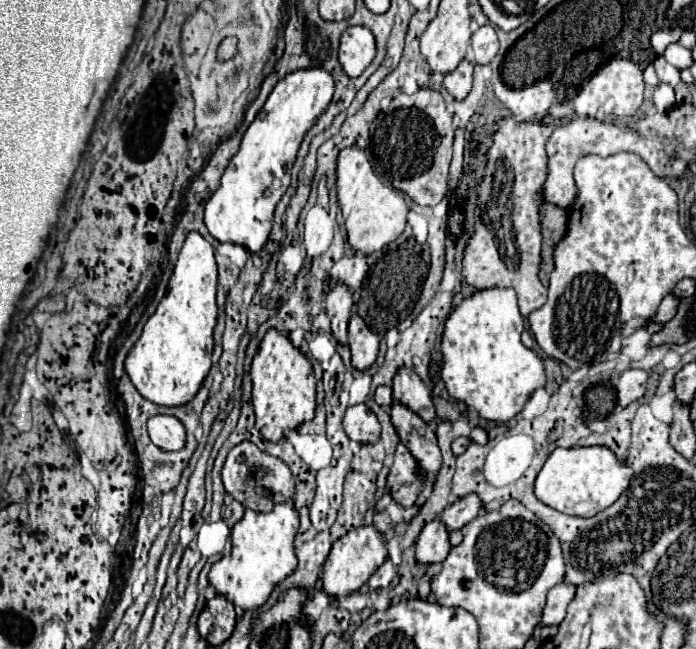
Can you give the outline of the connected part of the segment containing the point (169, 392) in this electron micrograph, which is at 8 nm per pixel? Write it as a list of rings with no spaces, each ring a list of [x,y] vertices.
[[[192,231],[178,253],[166,295],[124,361],[126,375],[144,399],[156,405],[178,407],[196,397],[212,365],[212,331],[218,315],[216,281],[214,249],[200,233]]]

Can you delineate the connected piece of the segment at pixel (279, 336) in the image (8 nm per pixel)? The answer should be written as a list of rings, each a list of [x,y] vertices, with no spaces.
[[[270,329],[254,355],[252,367],[252,405],[256,411],[256,429],[268,441],[280,441],[288,429],[298,427],[314,417],[316,407],[316,377],[306,355],[278,329]]]

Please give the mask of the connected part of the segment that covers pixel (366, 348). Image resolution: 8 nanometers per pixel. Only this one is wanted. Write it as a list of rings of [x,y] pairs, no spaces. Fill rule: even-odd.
[[[356,313],[348,323],[348,345],[352,351],[352,365],[356,369],[368,369],[378,355],[378,335],[368,329],[364,319]]]

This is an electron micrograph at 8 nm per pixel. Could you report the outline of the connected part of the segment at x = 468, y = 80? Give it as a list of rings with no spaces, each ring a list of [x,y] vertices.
[[[464,59],[456,71],[450,71],[444,75],[444,87],[448,89],[454,99],[464,99],[472,87],[472,63]]]

